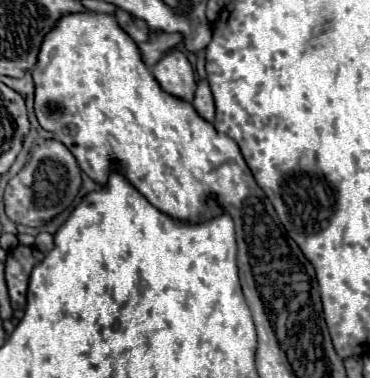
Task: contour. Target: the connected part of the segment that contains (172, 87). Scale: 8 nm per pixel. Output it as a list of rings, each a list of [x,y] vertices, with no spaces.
[[[173,49],[173,51],[165,53],[153,65],[153,75],[167,93],[187,99],[187,101],[193,99],[193,95],[195,95],[193,67],[183,51]]]

